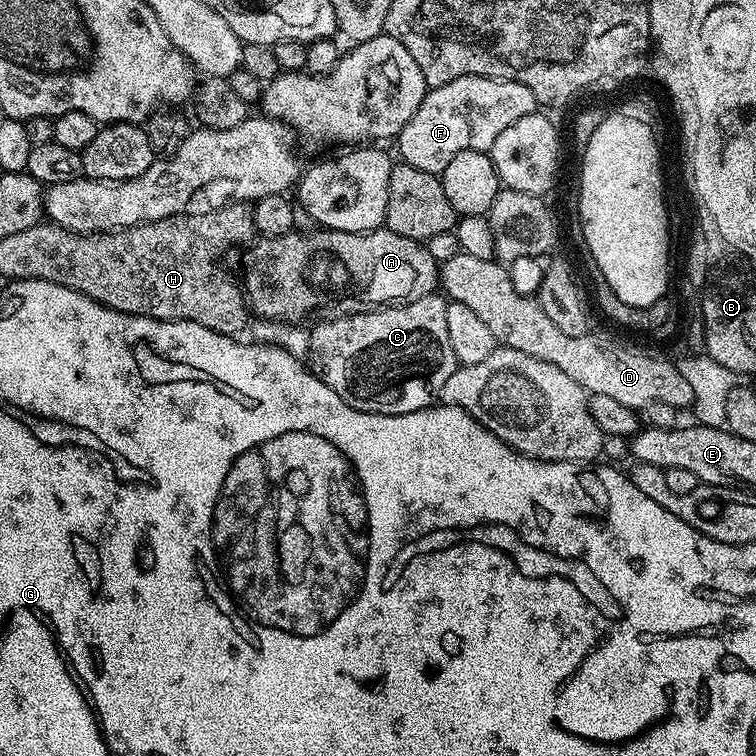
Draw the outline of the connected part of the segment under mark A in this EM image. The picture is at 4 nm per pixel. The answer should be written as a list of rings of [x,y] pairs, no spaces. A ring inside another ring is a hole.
[[[386,226],[372,232],[315,231],[293,230],[281,236],[260,238],[247,249],[248,265],[244,268],[242,287],[247,303],[257,317],[273,322],[289,320],[286,321],[289,325],[296,326],[304,322],[300,320],[331,313],[331,308],[342,303],[344,296],[348,300],[357,300],[360,306],[395,306],[431,296],[437,291],[440,268],[419,240],[402,238],[402,234],[394,234]]]

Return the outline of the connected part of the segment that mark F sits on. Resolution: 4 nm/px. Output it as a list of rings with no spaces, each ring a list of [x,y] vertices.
[[[463,76],[454,78],[454,82],[446,82],[446,86],[429,88],[428,93],[422,98],[422,106],[410,122],[395,137],[394,145],[400,151],[399,159],[405,164],[414,166],[414,170],[426,170],[430,174],[440,176],[450,166],[450,158],[454,154],[462,154],[462,150],[478,150],[488,152],[494,146],[494,138],[506,130],[506,126],[514,126],[518,118],[526,118],[531,112],[537,111],[538,105],[534,94],[522,82],[513,80],[499,80],[489,76]]]

